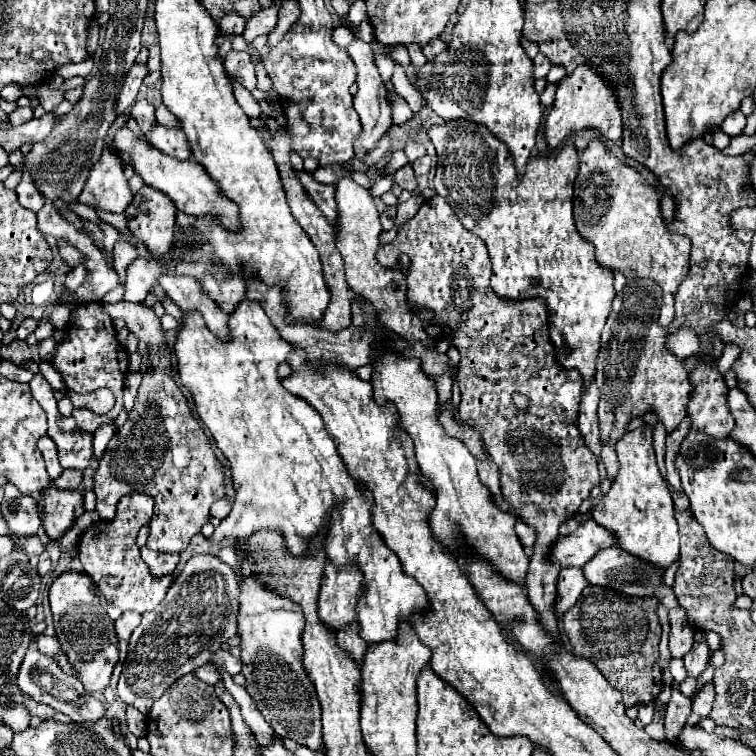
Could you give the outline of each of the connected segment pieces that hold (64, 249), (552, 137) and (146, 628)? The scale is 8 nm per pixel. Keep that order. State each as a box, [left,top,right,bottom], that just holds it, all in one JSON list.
[[56,239,86,269],[544,65,622,149],[118,555,238,715]]

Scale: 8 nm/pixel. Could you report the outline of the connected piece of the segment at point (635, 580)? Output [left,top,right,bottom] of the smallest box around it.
[582,547,678,609]

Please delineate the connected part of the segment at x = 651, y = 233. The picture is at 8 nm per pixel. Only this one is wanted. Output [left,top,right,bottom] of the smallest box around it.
[574,139,690,327]

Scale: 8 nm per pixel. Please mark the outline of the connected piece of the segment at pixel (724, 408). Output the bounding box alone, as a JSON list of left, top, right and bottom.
[686,365,734,439]

